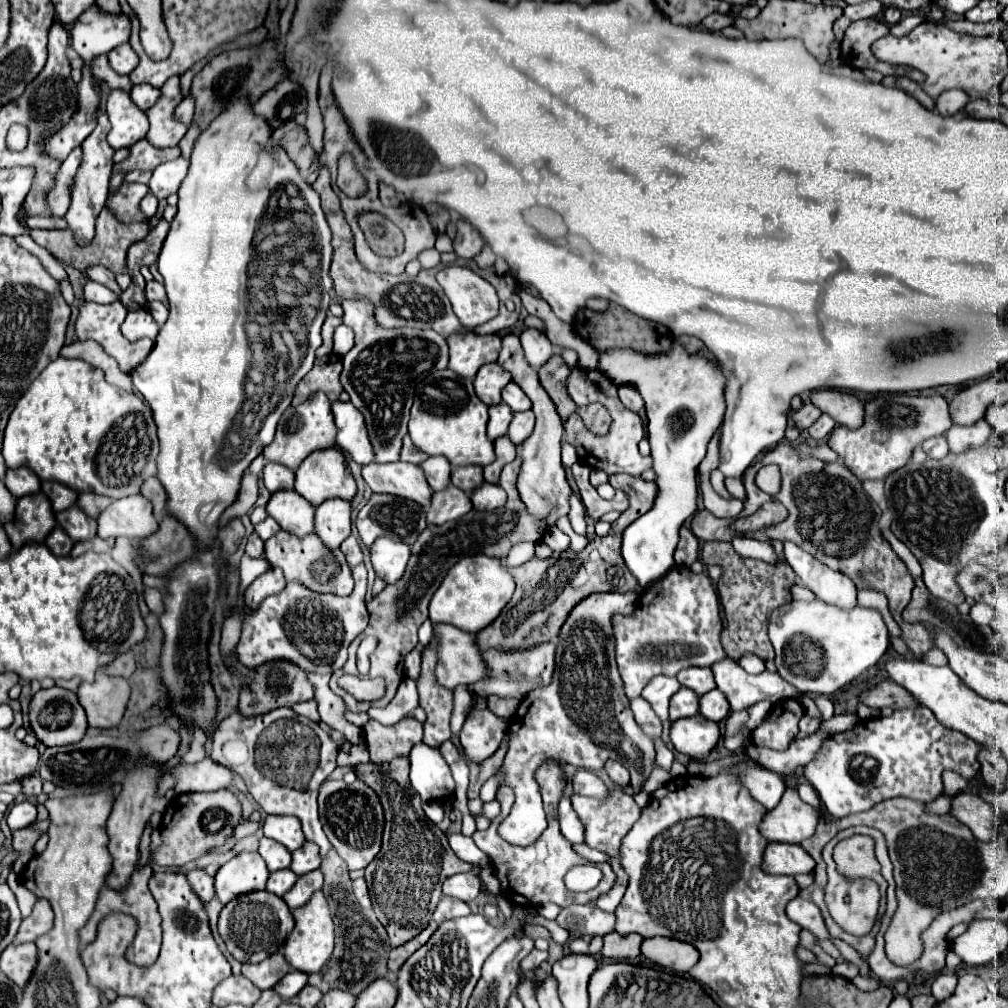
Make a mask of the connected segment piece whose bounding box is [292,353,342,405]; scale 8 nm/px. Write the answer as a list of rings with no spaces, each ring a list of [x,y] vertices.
[[[330,353],[326,357],[316,359],[312,371],[298,383],[292,405],[300,405],[308,399],[308,395],[316,391],[324,391],[330,401],[336,401],[342,393],[340,385],[340,373],[342,373],[342,357],[336,353]]]

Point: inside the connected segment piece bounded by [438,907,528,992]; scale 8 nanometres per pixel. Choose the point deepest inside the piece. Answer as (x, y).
(481, 938)

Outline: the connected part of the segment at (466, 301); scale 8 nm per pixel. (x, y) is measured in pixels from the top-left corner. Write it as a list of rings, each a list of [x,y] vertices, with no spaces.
[[[444,267],[436,277],[466,329],[474,329],[498,315],[500,302],[494,287],[474,271],[466,267]]]

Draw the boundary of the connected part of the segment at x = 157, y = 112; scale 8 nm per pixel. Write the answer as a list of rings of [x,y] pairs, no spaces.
[[[170,77],[160,91],[162,91],[162,99],[152,109],[146,111],[148,121],[150,121],[150,131],[146,139],[154,147],[174,147],[188,131],[186,125],[176,123],[172,117],[176,105],[182,101],[178,77]]]

